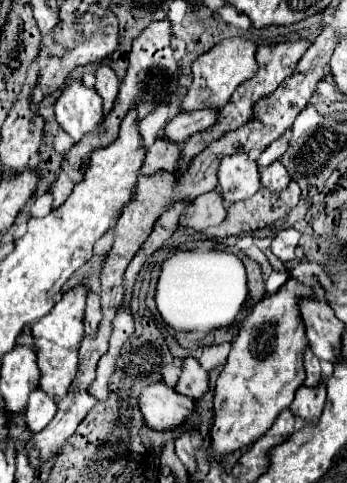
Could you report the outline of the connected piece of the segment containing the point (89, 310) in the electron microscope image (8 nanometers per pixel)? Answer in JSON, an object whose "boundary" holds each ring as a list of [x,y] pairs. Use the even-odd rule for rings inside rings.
{"boundary":[[[87,290],[87,306],[85,306],[85,334],[91,336],[97,332],[97,326],[101,322],[101,306],[99,306],[99,294],[93,290]]]}

